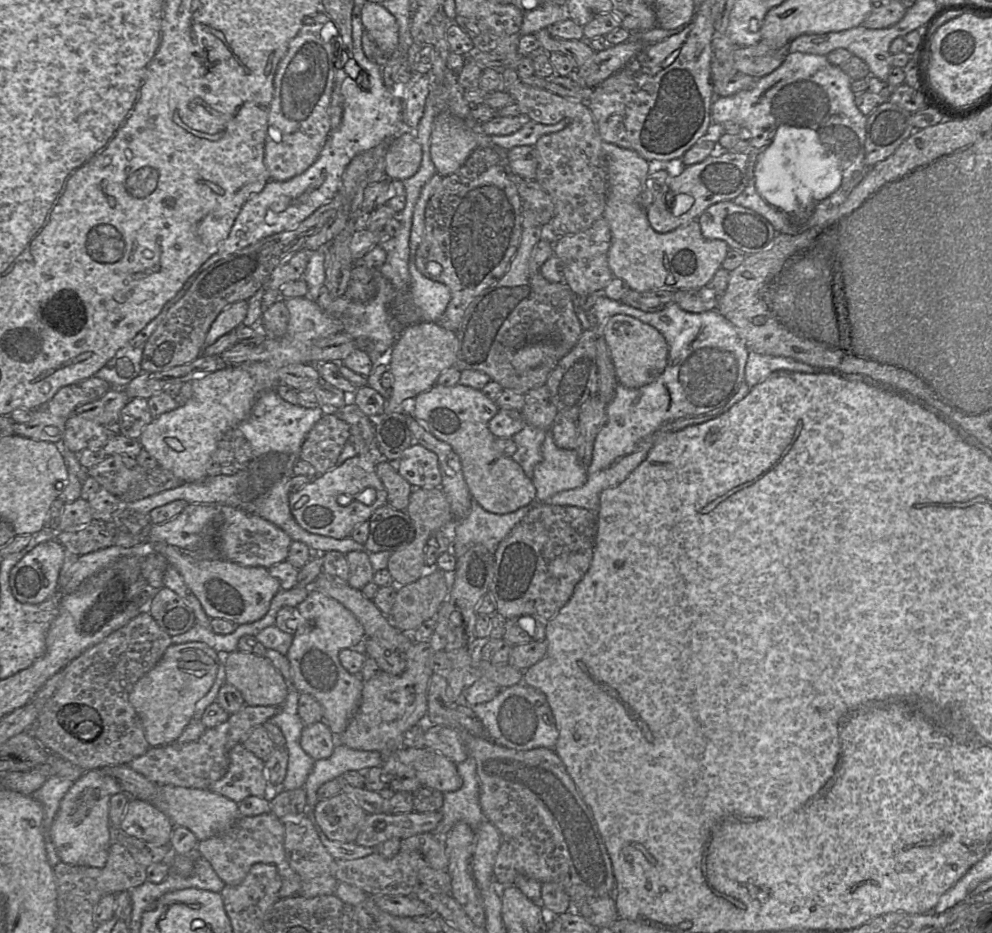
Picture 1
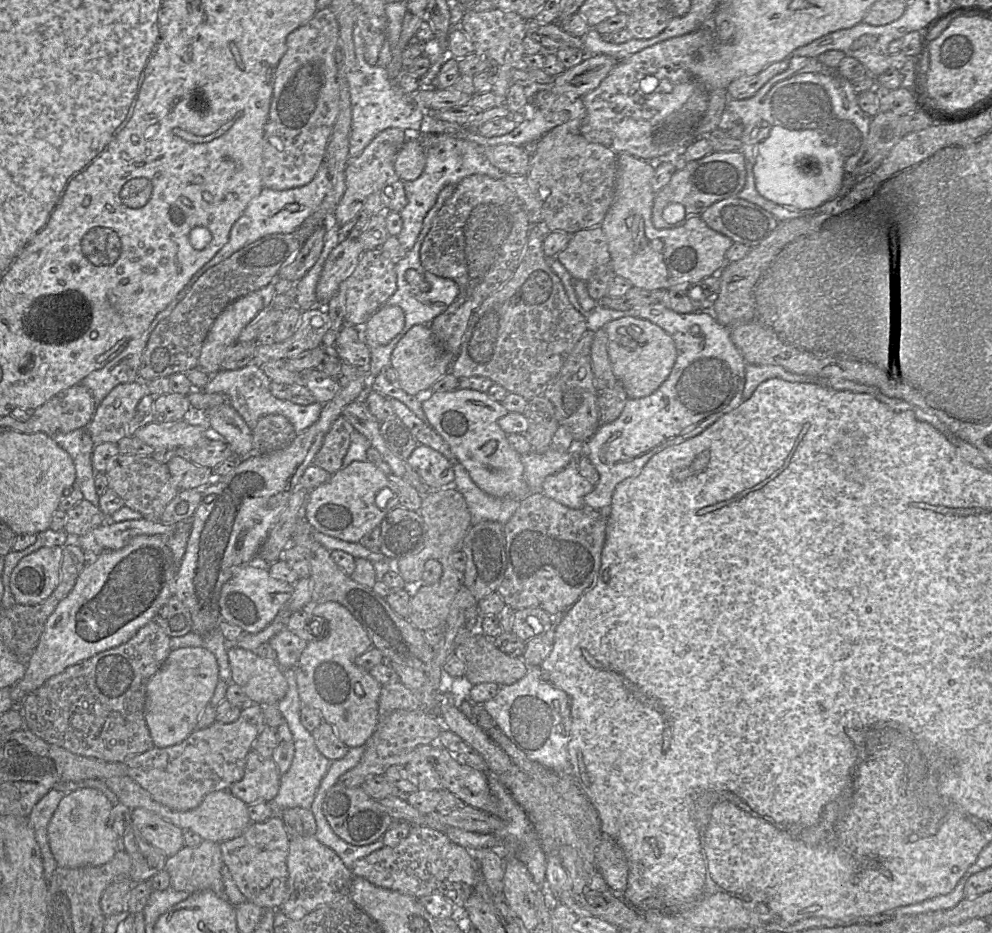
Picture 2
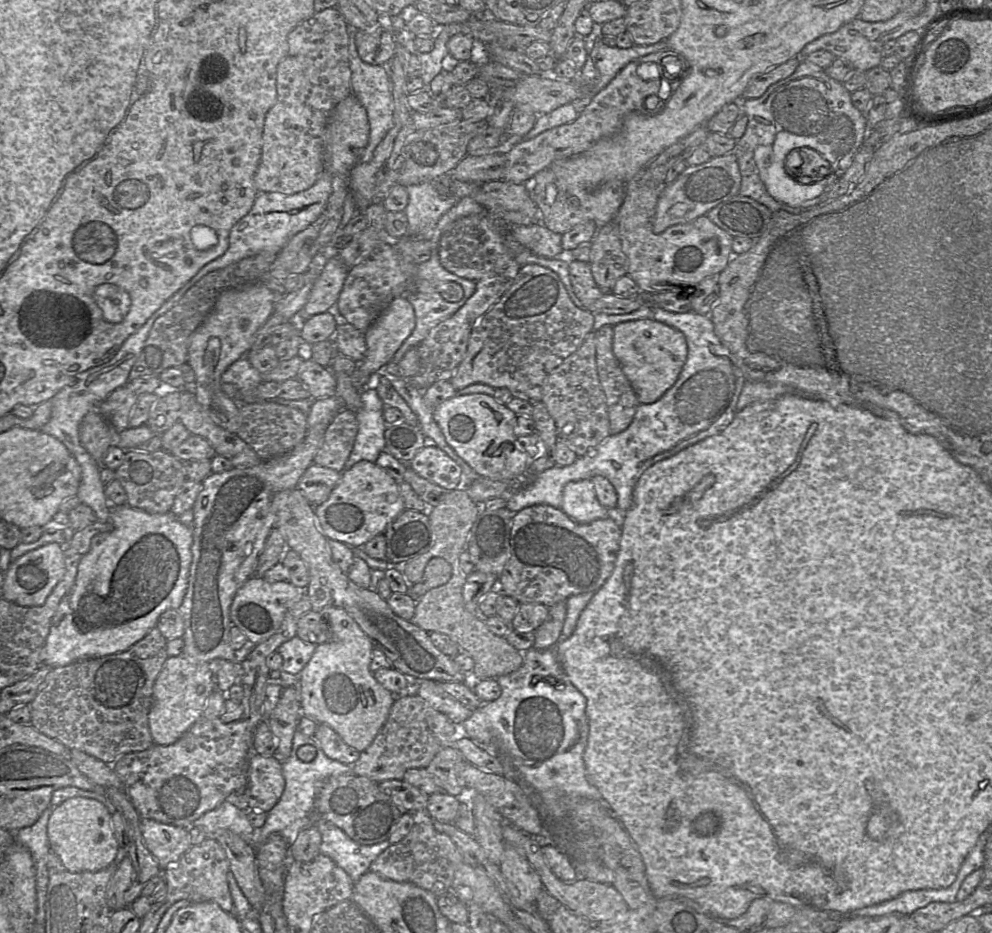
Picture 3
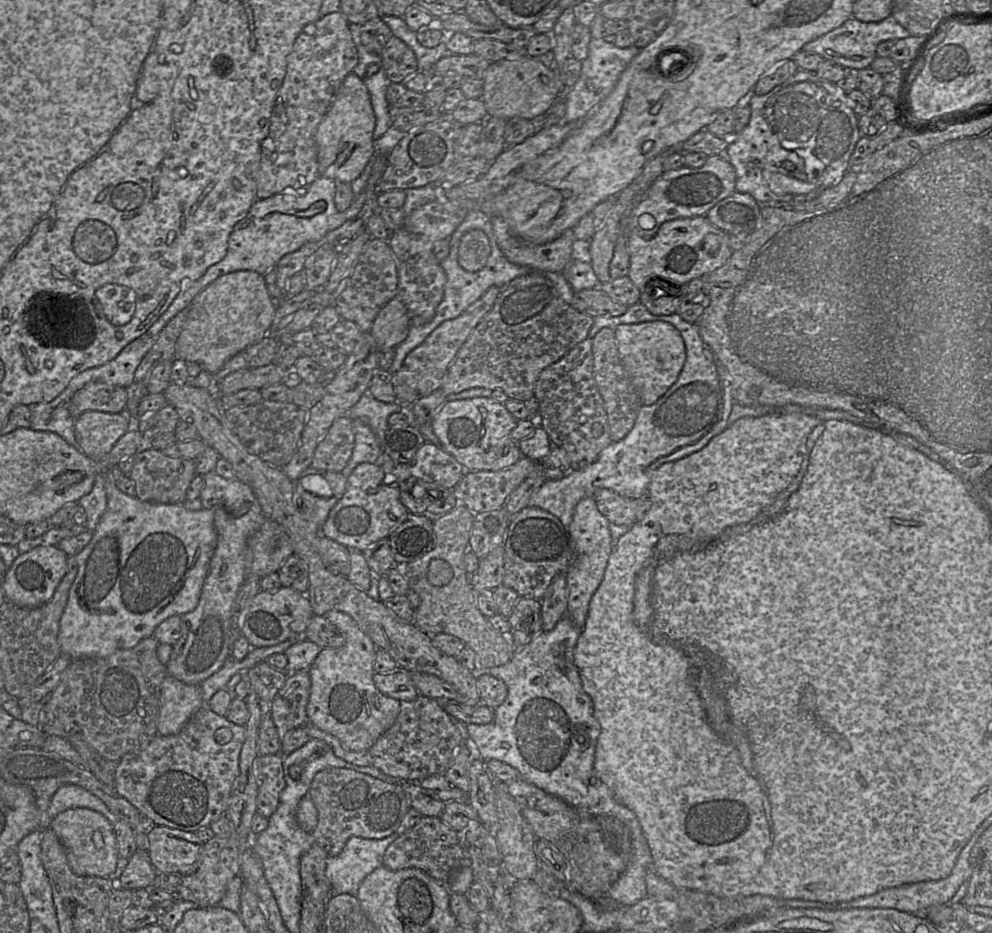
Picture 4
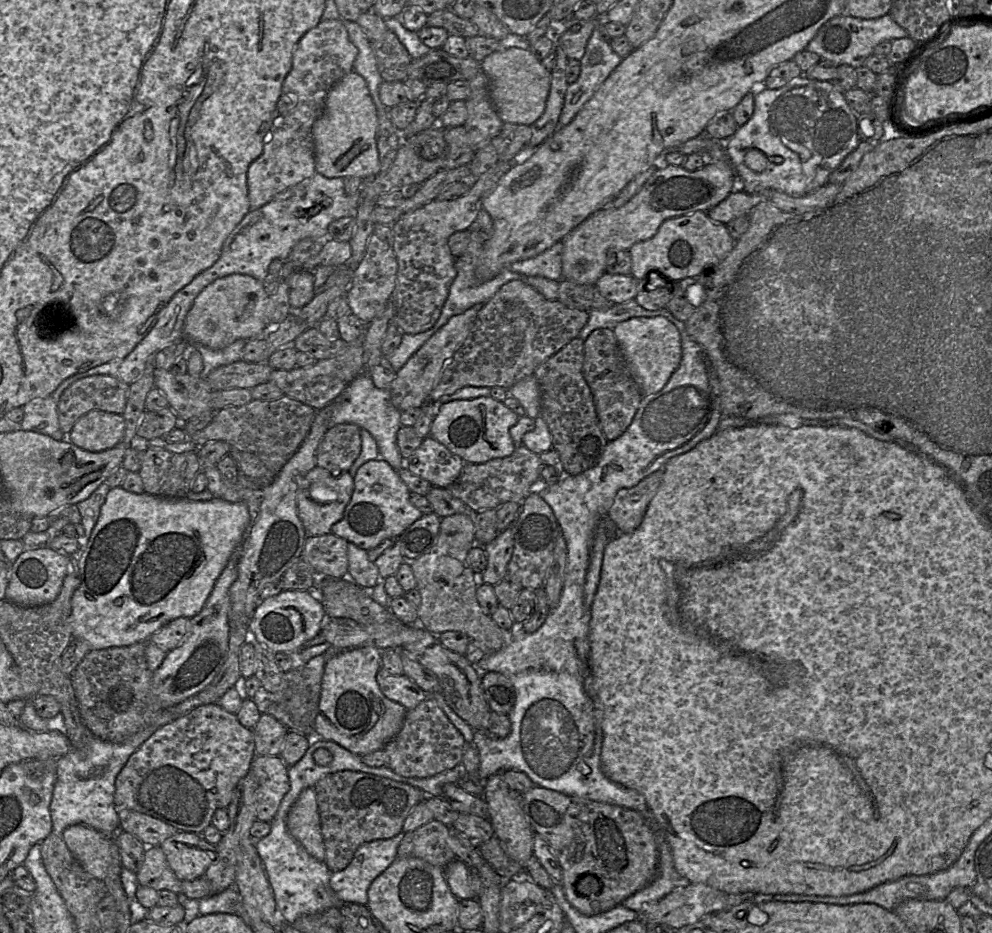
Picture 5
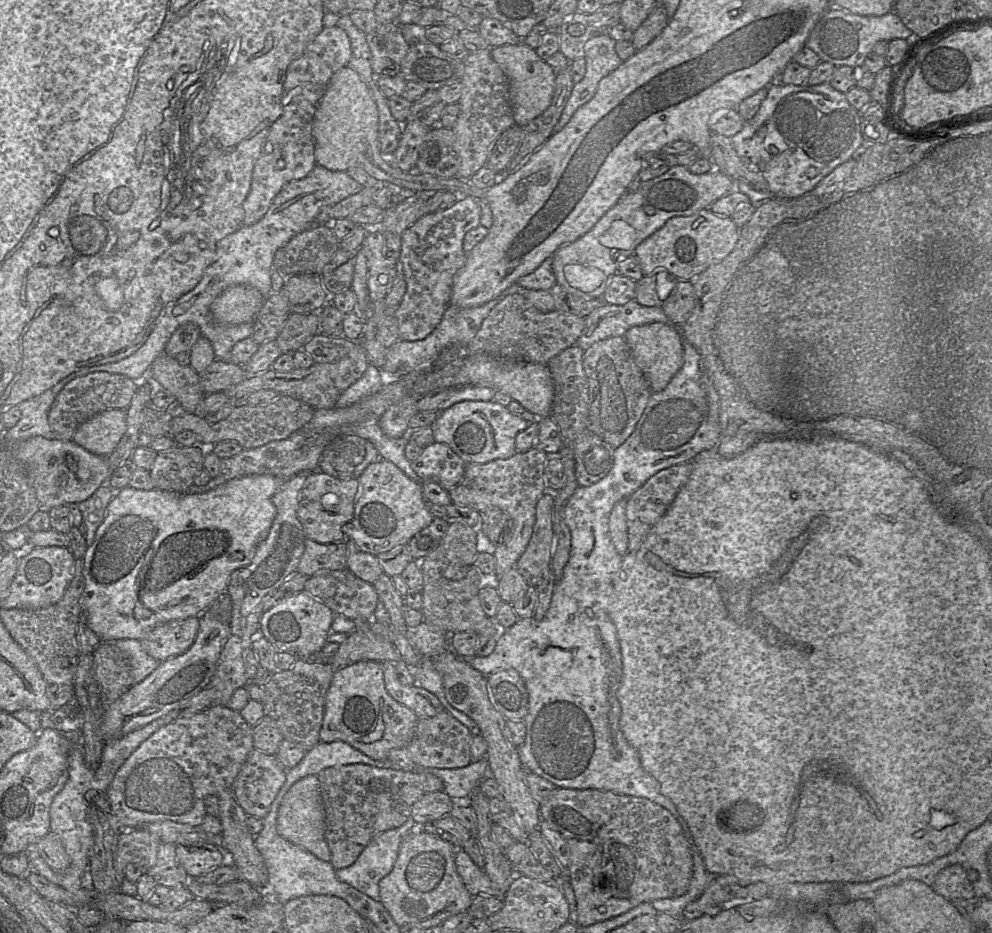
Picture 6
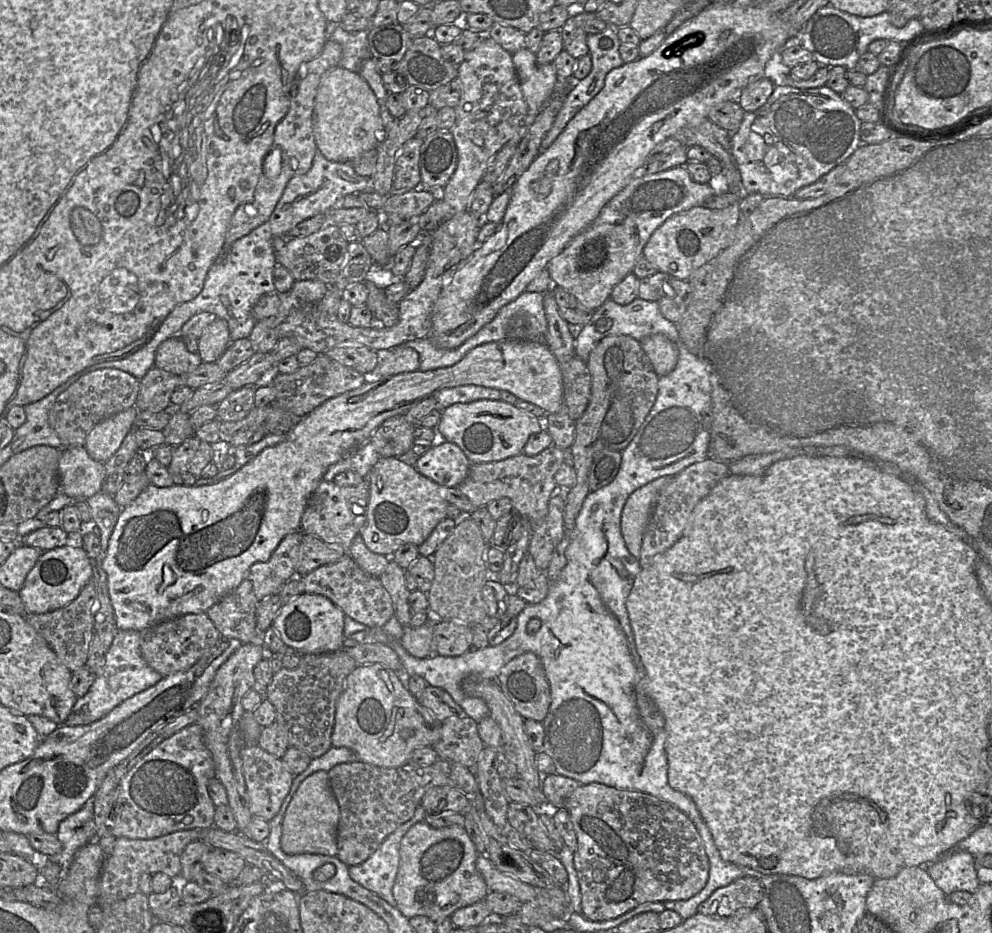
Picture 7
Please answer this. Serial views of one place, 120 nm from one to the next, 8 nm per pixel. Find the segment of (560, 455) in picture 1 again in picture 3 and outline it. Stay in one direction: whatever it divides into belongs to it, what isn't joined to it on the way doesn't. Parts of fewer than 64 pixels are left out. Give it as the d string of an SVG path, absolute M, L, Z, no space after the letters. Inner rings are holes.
M590 479L570 481L564 486L562 510L580 524L609 517L608 508L599 502Z

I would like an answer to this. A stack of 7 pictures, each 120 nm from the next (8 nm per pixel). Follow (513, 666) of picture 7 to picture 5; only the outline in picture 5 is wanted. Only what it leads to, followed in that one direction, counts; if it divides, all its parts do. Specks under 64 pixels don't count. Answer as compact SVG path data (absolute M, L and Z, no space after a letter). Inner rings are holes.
M488 672L482 677L482 688L489 708L508 715L516 703L516 689L509 678L498 672Z

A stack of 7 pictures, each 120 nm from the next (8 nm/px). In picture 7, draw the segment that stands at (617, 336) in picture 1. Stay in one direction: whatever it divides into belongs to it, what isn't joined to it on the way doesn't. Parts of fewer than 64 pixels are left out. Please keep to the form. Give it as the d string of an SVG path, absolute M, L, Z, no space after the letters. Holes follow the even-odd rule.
M653 334L639 341L659 377L669 374L678 361L678 348L663 334Z

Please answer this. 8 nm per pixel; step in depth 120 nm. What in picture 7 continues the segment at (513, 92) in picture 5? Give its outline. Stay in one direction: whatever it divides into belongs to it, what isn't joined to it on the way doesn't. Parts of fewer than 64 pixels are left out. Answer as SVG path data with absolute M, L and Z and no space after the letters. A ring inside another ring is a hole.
M528 48L512 54L529 117L535 117L551 99L558 76L553 63L540 64Z

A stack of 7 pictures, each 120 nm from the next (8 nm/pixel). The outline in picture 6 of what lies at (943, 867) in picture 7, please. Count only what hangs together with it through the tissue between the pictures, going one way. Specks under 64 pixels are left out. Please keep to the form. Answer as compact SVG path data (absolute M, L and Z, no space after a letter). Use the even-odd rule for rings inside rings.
M953 864L941 870L931 887L938 895L950 902L957 899L969 901L976 899L967 871L960 864Z

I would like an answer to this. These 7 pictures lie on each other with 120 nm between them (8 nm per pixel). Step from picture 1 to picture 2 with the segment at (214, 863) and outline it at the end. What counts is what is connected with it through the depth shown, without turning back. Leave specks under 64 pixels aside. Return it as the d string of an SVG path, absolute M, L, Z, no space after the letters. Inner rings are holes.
M279 814L264 822L251 823L242 835L221 842L224 865L247 901L263 909L279 909L287 894L289 837Z

